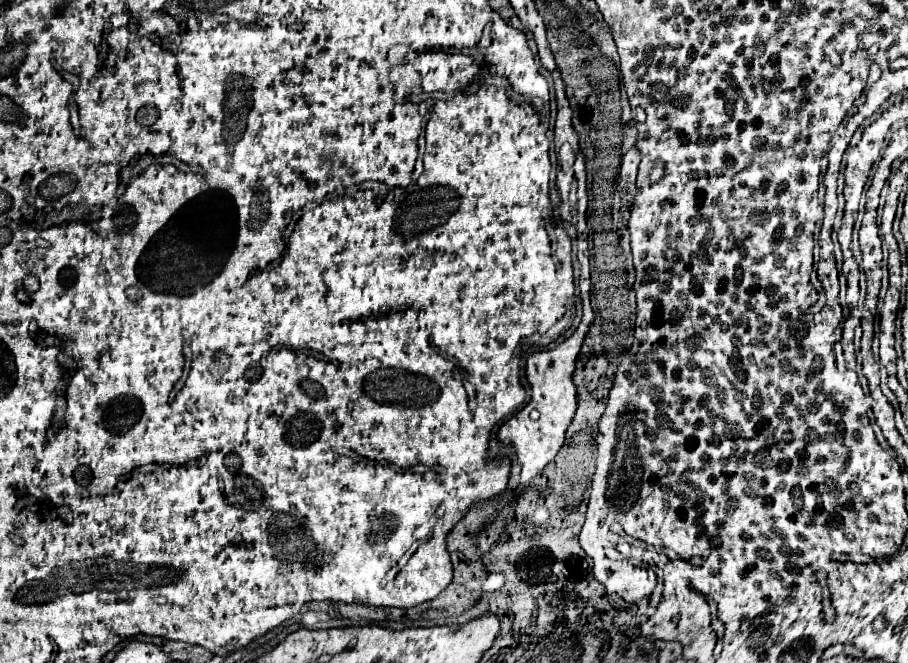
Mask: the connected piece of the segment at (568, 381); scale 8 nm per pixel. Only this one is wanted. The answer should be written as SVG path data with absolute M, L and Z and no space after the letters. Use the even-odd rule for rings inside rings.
M586 304L584 320L580 324L582 332L576 330L572 338L560 342L552 350L534 352L526 362L526 376L528 376L530 388L534 390L534 398L528 402L528 406L522 412L512 416L498 432L498 438L502 442L508 442L516 448L518 462L522 466L522 482L532 480L548 462L554 460L558 450L564 446L566 428L570 426L570 422L574 418L574 412L578 408L578 388L572 380L572 374L574 374L574 368L576 368L578 352L582 348L584 330L588 330L590 320L592 320L592 310ZM534 410L538 412L538 418L532 418Z

